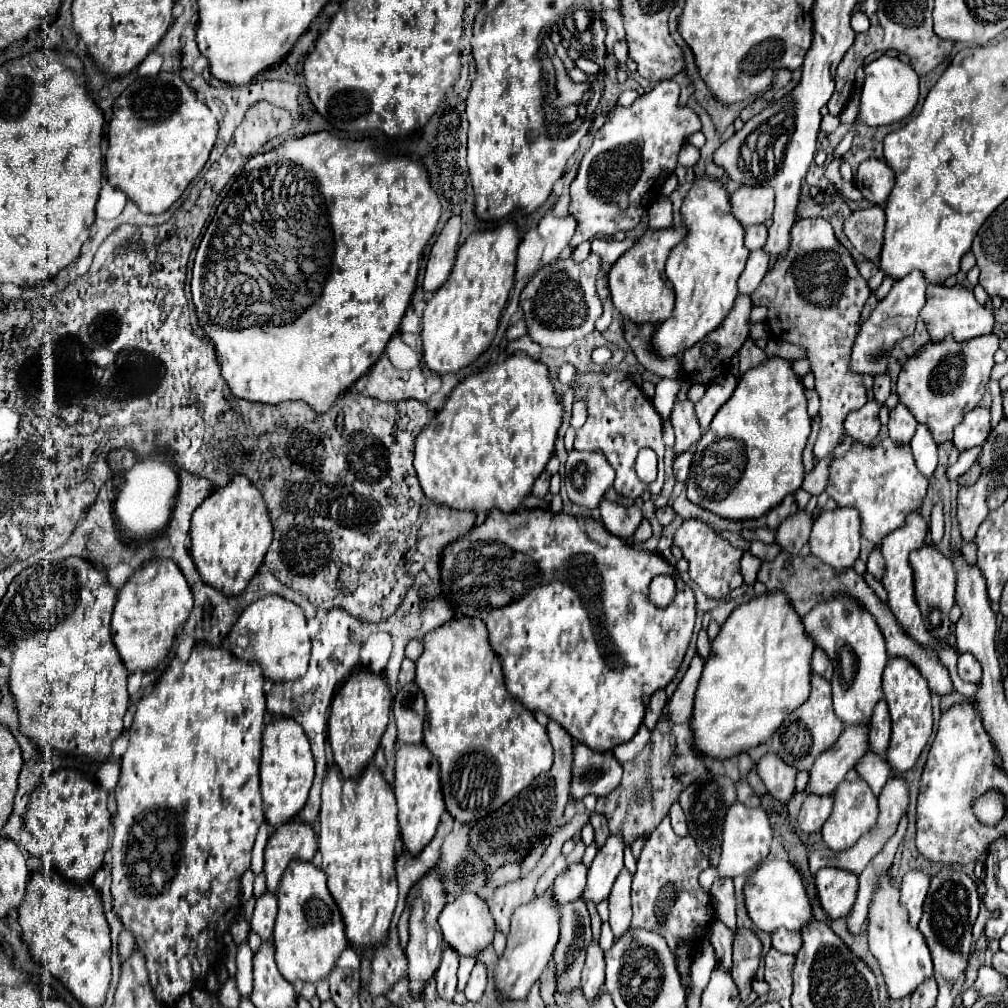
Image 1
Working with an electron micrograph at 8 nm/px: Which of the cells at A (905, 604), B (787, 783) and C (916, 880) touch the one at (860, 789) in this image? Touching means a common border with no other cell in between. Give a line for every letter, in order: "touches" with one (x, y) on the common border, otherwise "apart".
A: apart
B: apart
C: apart

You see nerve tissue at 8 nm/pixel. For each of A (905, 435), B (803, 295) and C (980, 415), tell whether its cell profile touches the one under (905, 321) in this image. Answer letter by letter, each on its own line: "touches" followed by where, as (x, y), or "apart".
A: apart
B: touches (851, 352)
C: apart

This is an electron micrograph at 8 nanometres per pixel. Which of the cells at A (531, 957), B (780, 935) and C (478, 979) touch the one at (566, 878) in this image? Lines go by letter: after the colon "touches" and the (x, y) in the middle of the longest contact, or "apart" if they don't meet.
A: touches (554, 896)
B: apart
C: apart

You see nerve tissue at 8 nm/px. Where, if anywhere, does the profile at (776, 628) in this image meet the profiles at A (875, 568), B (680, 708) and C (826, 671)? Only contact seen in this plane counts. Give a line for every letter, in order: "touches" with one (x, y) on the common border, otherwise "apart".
A: apart
B: touches (696, 691)
C: touches (810, 660)

